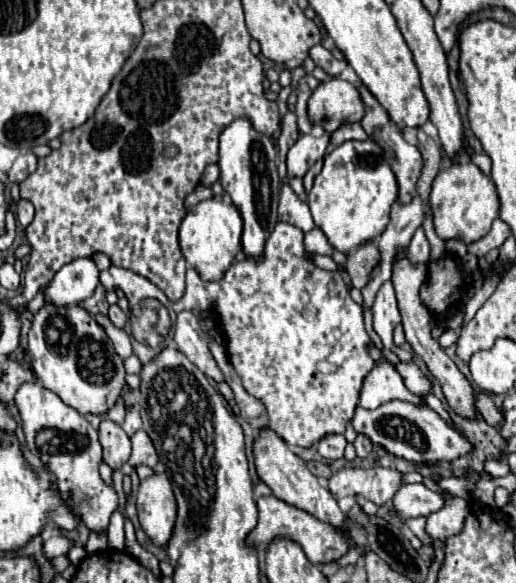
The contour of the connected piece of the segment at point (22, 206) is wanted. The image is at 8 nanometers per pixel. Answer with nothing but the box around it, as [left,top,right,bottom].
[17,199,35,227]

